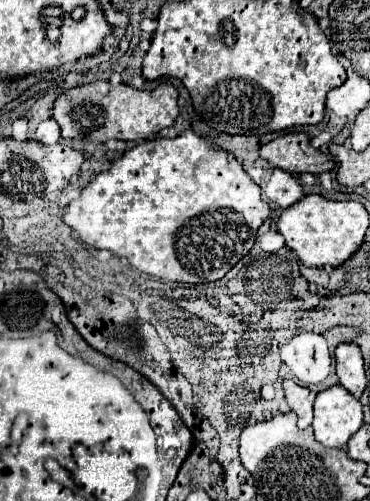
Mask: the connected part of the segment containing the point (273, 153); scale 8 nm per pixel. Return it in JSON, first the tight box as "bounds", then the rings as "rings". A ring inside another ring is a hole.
{"bounds":[259,132,335,176],"rings":[[[303,132],[281,134],[275,140],[263,144],[259,154],[265,160],[269,160],[271,166],[291,174],[311,172],[319,176],[321,172],[335,168],[335,162],[329,156],[325,156],[321,150],[315,150],[309,144],[309,136]]]}

